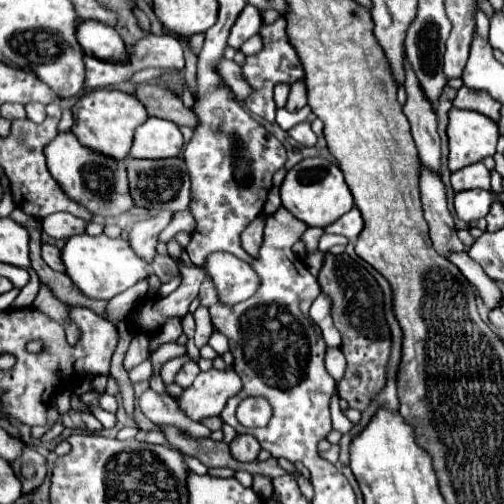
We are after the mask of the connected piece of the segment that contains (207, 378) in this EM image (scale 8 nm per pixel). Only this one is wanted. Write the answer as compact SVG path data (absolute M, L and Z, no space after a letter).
M211 368L209 372L201 372L195 382L181 392L177 398L179 410L195 422L203 418L219 416L225 408L227 400L241 390L241 378L233 368L227 372L219 372Z

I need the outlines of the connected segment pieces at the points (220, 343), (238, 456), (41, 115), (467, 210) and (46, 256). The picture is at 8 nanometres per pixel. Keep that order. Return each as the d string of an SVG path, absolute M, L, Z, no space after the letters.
M213 332L211 334L211 340L209 340L209 346L219 352L219 354L225 354L229 350L229 340L221 334L221 332Z
M237 436L235 442L231 442L231 456L239 462L253 462L259 456L259 442L253 436Z
M27 104L25 110L27 110L27 118L29 120L33 120L37 124L45 120L45 106L43 104Z
M475 188L475 190L463 190L463 192L455 194L457 216L461 220L465 220L465 222L483 218L491 210L493 202L495 202L495 198L493 198L493 194L489 190Z
M43 244L43 260L49 264L49 268L53 268L57 272L65 272L63 262L61 262L61 252L55 246Z

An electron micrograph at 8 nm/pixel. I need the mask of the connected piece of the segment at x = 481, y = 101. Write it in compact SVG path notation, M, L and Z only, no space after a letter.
M463 86L463 88L457 92L457 98L453 100L453 106L481 112L481 114L493 118L495 122L499 120L499 110L501 110L501 104L499 104L495 98L491 98L487 92L471 90L471 88L467 88L467 86Z

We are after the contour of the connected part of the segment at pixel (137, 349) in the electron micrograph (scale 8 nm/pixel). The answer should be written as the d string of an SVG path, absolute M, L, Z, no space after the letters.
M137 334L131 340L131 344L127 348L127 354L125 354L125 360L123 360L123 368L127 372L133 368L133 364L141 364L143 360L149 358L149 354L147 354L147 342L149 342L149 338L143 336L143 334Z

